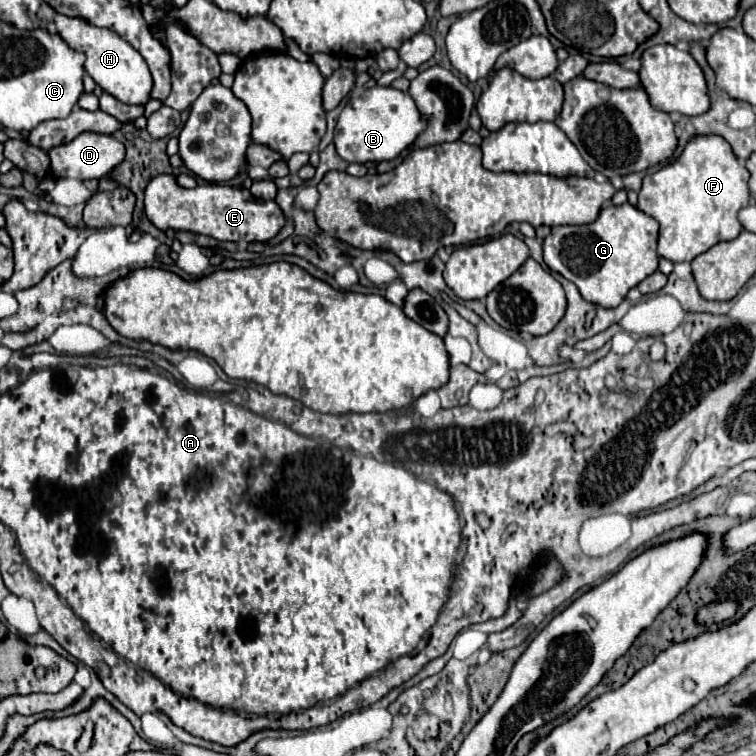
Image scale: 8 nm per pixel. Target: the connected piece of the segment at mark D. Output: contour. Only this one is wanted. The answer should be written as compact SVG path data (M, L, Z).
M80 133L74 141L58 145L48 151L50 157L50 177L52 179L64 179L64 177L76 177L76 179L102 179L110 175L126 157L126 147L114 139L112 135L100 135L100 133Z

